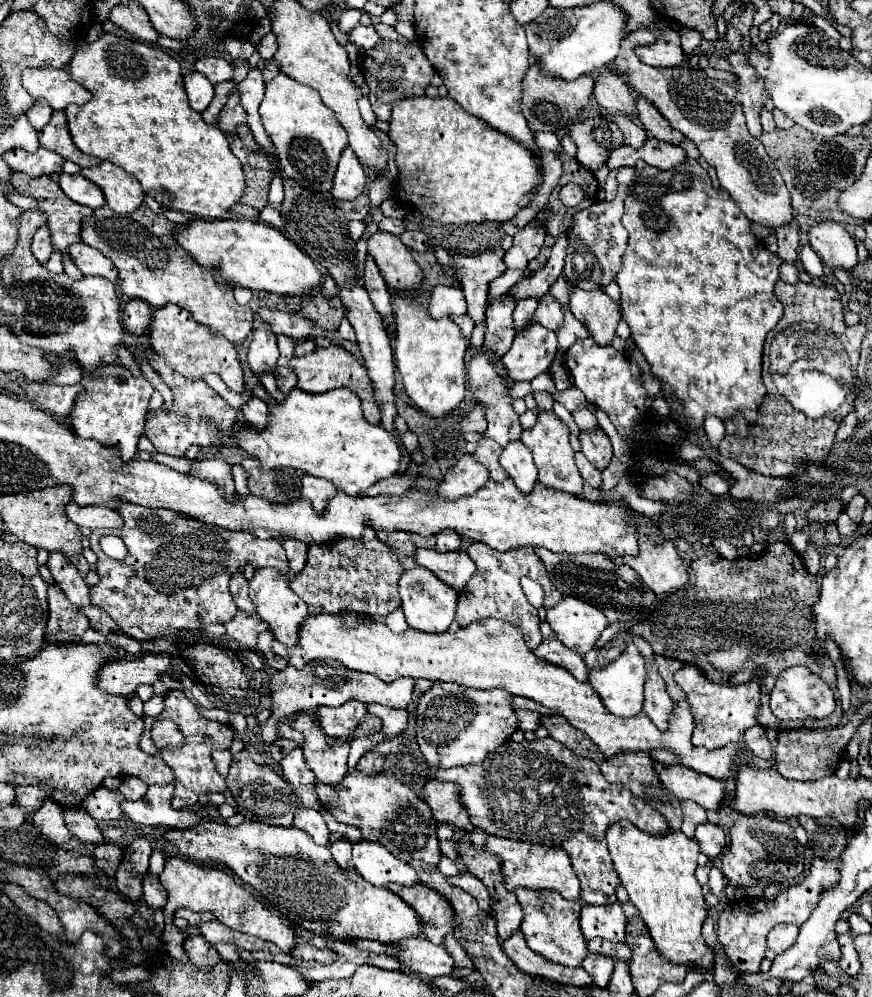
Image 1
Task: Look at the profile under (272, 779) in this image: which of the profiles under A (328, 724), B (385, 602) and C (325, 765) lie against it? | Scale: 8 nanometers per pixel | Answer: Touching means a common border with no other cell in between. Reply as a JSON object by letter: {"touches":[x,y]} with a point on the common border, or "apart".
{"A":"apart","B":"apart","C":"apart"}

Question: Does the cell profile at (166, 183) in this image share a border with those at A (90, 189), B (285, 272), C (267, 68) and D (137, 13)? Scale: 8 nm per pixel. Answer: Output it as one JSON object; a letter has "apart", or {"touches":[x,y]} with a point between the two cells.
{"A":"apart","B":{"touches":[209,219]},"C":"apart","D":{"touches":[145,42]}}

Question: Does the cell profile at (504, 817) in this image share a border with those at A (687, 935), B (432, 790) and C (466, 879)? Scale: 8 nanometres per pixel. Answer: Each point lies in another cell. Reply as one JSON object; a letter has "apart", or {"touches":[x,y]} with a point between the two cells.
{"A":{"touches":[633,825]},"B":{"touches":[460,797]},"C":"apart"}

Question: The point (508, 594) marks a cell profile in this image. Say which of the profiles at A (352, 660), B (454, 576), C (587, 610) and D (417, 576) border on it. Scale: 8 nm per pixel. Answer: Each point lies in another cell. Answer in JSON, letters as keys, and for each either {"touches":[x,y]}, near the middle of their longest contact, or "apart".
{"A":{"touches":[506,620]},"B":{"touches":[473,572]},"C":{"touches":[555,605]},"D":{"touches":[456,606]}}

